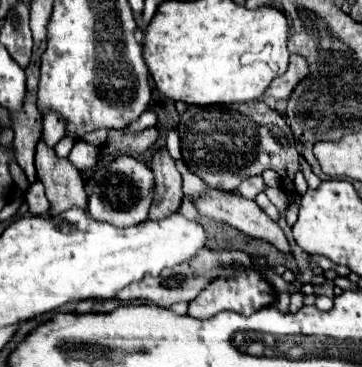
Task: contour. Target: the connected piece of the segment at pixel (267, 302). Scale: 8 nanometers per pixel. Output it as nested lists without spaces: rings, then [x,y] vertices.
[[[248,270],[244,274],[234,274],[230,278],[218,278],[218,280],[212,280],[210,284],[206,284],[206,288],[194,300],[188,302],[188,316],[204,320],[204,318],[212,318],[224,310],[232,310],[242,316],[250,316],[250,314],[258,312],[260,308],[272,306],[276,302],[276,296],[278,296],[276,290],[266,282],[266,278],[262,278],[256,270]]]

